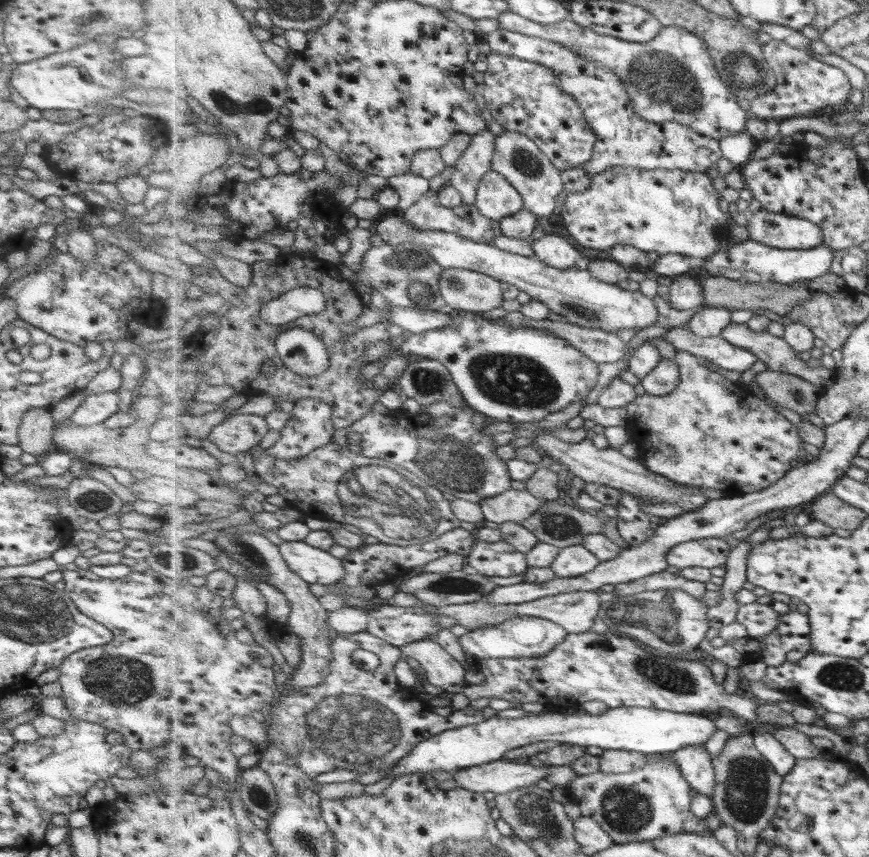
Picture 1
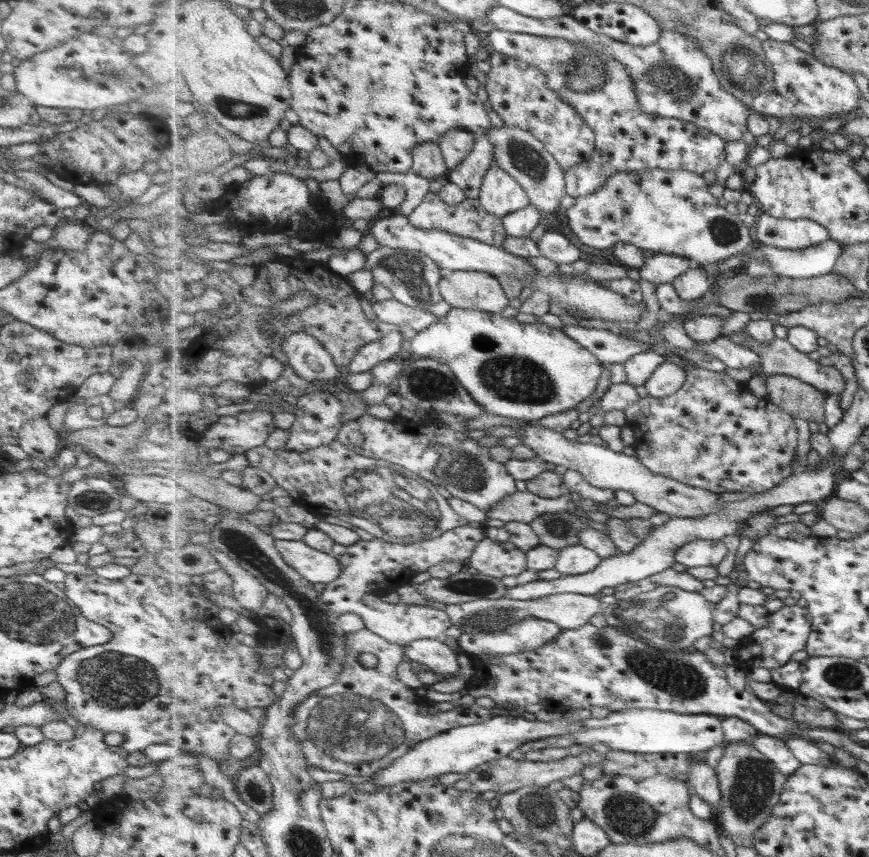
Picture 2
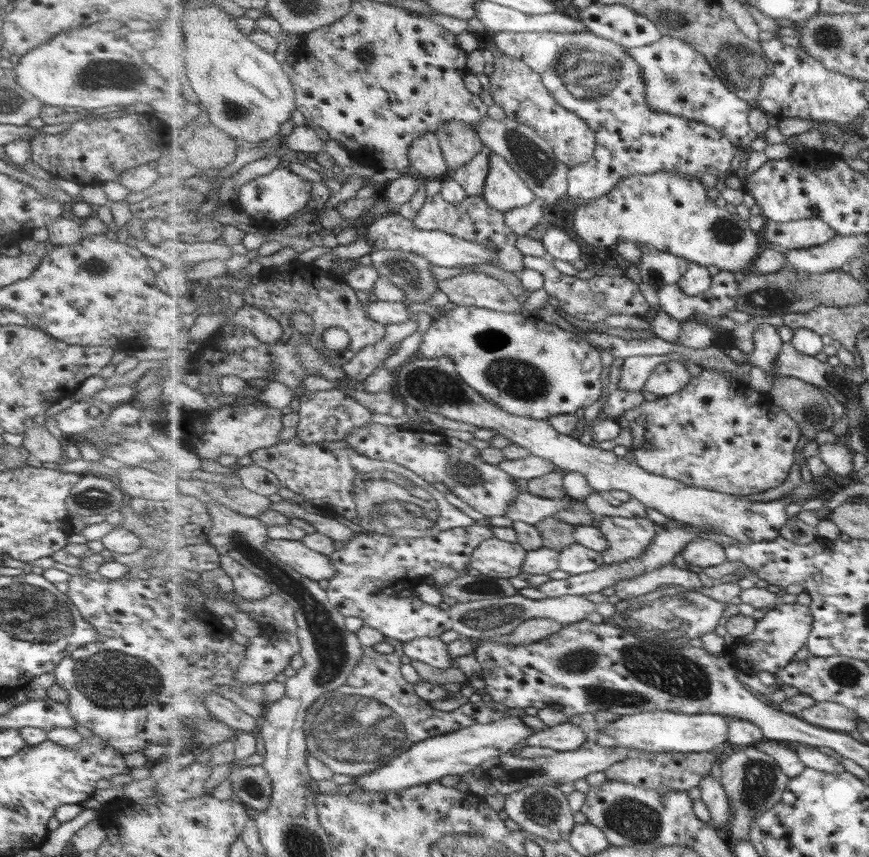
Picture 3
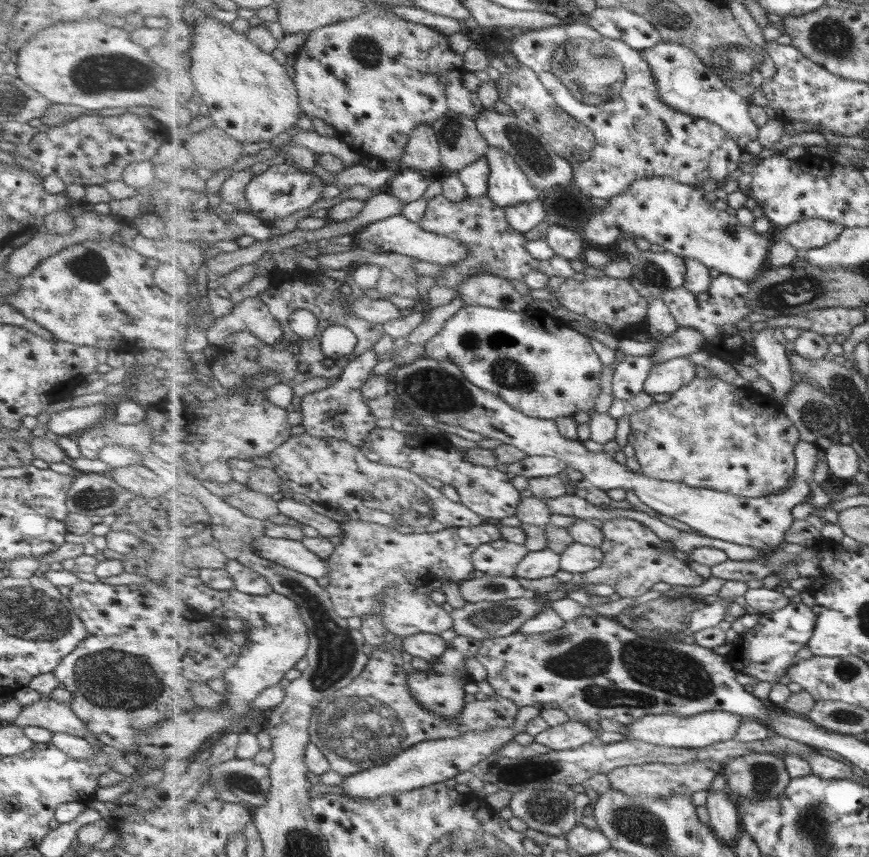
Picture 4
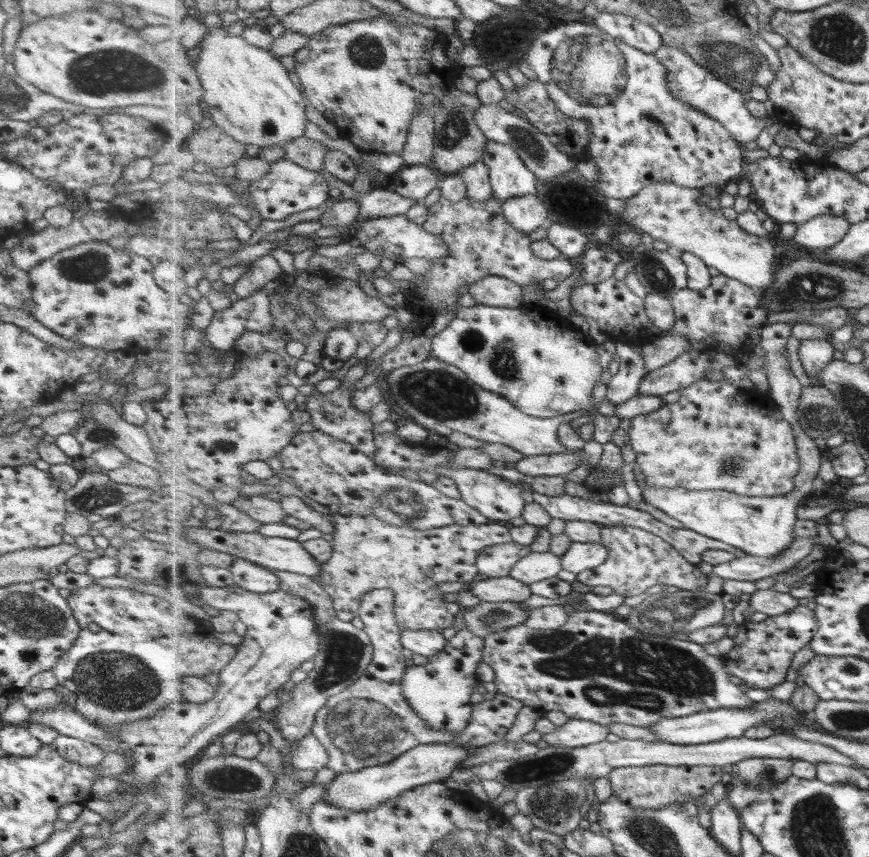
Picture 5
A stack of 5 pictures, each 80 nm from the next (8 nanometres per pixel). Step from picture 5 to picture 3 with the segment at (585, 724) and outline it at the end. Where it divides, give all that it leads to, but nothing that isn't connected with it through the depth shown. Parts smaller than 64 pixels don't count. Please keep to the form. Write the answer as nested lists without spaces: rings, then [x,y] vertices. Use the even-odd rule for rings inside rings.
[[[569,721],[555,725],[554,727],[547,727],[545,730],[533,733],[526,740],[526,747],[551,748],[557,752],[559,751],[575,751],[587,742],[585,732],[575,724]]]

